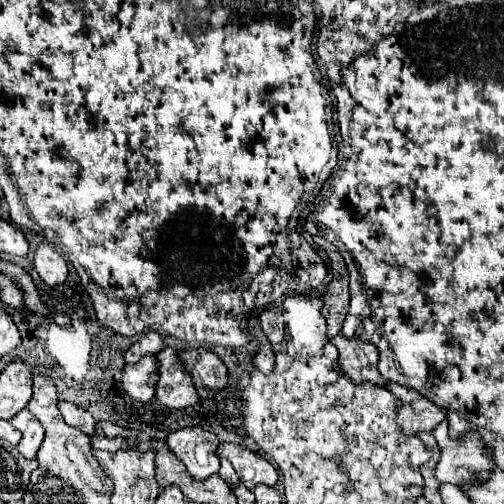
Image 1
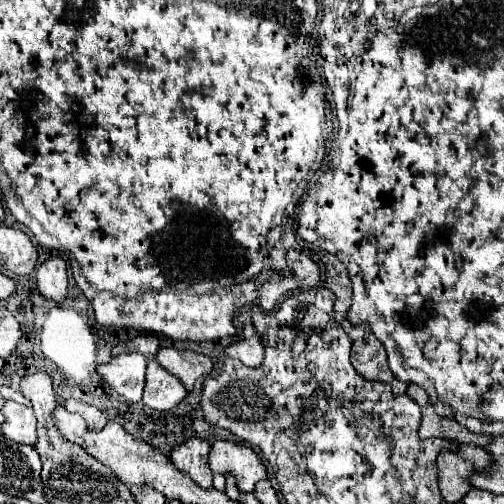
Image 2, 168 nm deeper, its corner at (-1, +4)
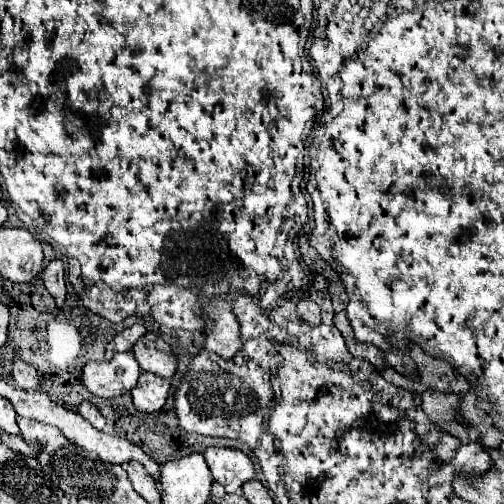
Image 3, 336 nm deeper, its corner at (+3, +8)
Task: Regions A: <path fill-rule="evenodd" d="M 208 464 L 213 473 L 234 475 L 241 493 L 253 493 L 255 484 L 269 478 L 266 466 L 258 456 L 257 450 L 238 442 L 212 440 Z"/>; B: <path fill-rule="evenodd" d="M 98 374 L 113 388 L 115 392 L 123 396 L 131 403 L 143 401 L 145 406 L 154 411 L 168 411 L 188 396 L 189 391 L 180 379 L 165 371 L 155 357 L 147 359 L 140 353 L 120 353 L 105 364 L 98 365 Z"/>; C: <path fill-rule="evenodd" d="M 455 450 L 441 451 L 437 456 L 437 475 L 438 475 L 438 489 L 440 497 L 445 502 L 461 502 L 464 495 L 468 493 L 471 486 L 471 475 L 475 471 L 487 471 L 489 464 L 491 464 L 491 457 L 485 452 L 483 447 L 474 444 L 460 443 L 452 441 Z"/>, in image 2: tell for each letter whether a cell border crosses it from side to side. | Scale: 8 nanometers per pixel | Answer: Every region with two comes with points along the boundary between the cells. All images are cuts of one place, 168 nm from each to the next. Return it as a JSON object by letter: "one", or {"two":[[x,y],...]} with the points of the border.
{"A":"one","B":{"two":[[147,359],[144,380],[141,400]]},"C":"one"}

